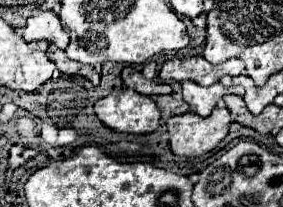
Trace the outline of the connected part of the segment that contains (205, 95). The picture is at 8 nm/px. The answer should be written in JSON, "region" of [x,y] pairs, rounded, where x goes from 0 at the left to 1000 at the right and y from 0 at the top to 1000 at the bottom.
{"region":[[[643,396],[650,425],[650,483],[671,502],[671,531],[707,551],[707,560],[742,560],[749,522],[770,502],[770,483],[806,444],[806,454],[841,454],[855,464],[855,415],[784,415],[777,396],[749,415],[707,415],[693,396]]]}

